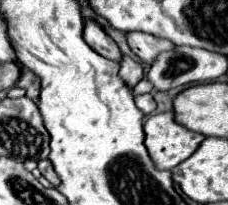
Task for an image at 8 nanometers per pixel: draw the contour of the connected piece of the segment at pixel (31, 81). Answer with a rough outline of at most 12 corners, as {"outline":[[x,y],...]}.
{"outline":[[21,68],[17,86],[37,100],[41,84],[31,70]]}

